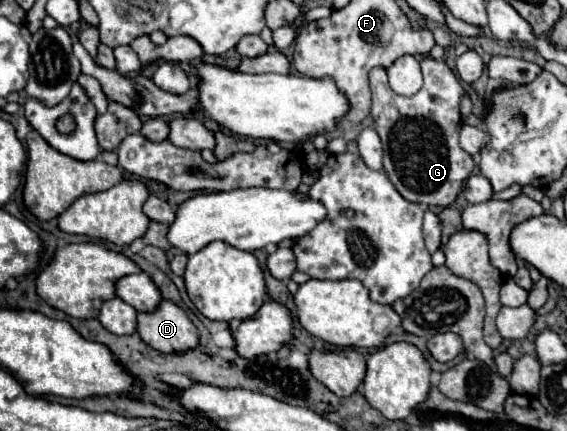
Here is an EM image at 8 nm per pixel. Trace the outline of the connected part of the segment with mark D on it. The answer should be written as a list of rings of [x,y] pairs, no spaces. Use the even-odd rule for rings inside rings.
[[[161,301],[153,313],[137,313],[137,333],[161,353],[181,353],[197,347],[197,329],[171,301]]]

